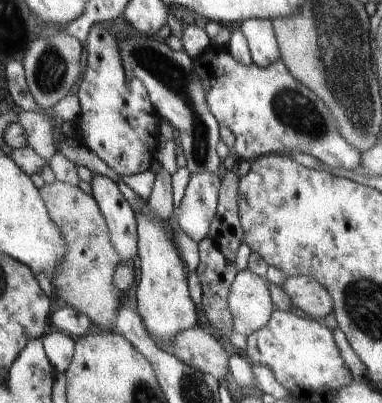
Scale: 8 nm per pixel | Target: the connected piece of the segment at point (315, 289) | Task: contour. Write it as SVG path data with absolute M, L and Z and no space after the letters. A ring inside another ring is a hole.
M309 276L287 277L283 290L289 294L297 311L311 319L322 319L333 312L331 294Z

